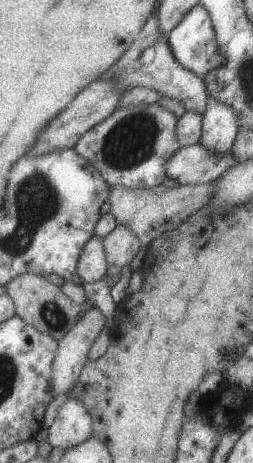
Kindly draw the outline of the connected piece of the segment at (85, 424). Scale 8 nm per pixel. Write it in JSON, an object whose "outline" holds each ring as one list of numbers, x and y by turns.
{"outline":[[67,397,59,405,52,426,47,430,49,446,74,447,92,436,92,420,79,399]]}

